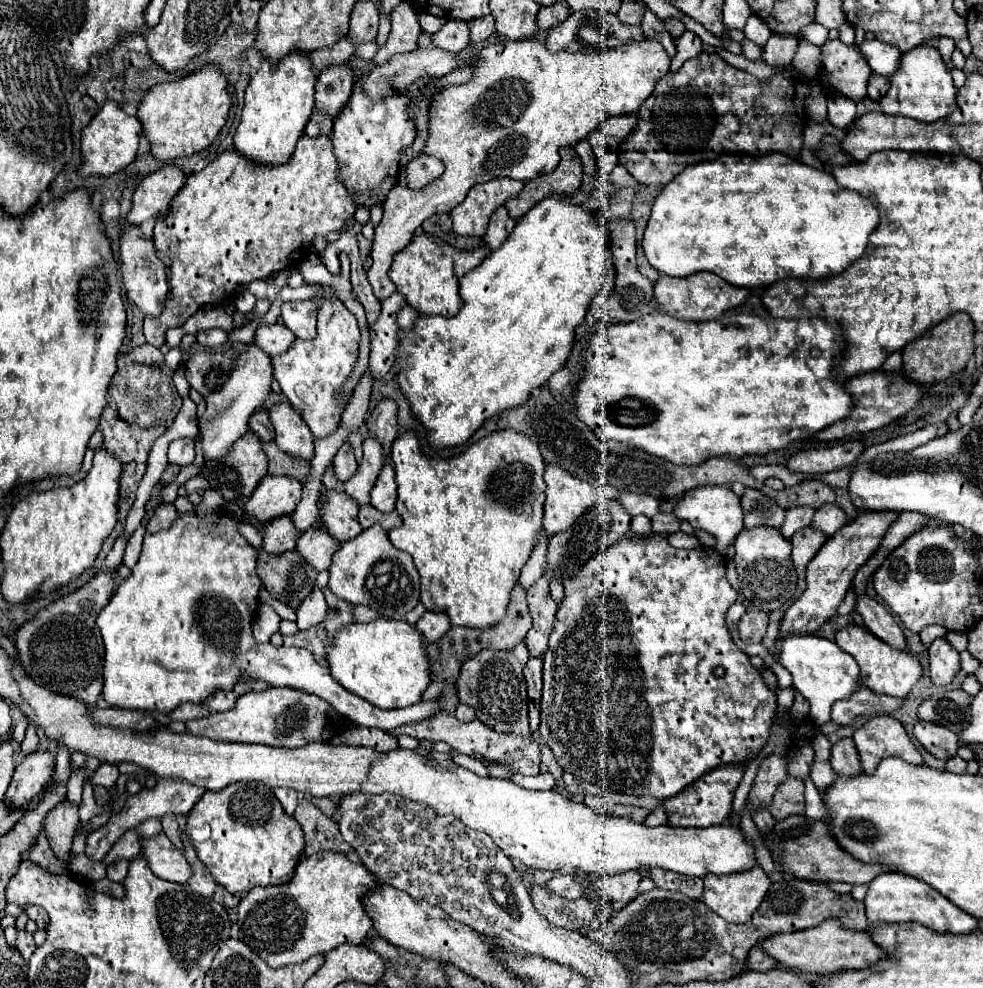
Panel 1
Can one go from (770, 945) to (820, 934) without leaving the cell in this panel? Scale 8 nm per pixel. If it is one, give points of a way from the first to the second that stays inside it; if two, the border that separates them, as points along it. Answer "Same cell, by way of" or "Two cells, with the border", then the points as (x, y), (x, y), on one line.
Same cell, by way of (799, 959)

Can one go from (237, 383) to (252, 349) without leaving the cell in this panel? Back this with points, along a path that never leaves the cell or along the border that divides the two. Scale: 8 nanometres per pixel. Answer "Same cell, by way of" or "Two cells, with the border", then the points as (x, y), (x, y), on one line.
Same cell, by way of (243, 377)

